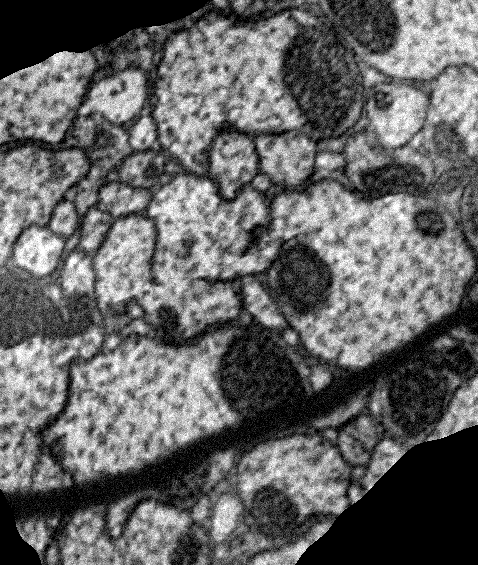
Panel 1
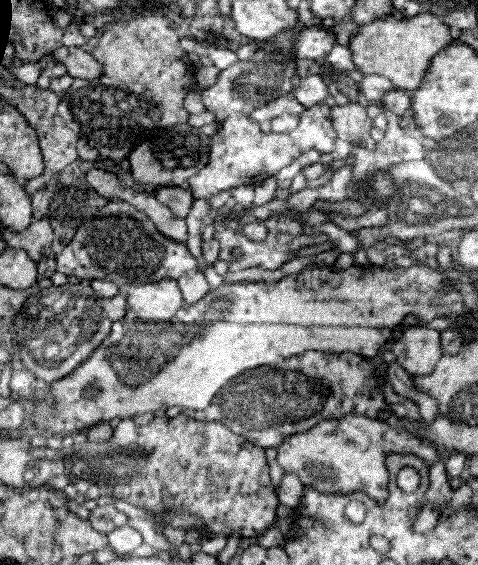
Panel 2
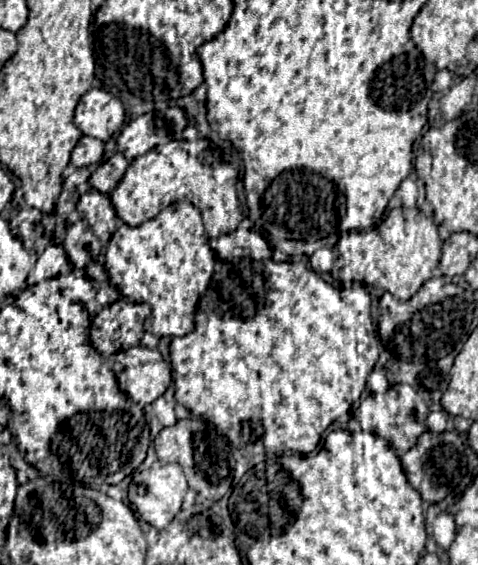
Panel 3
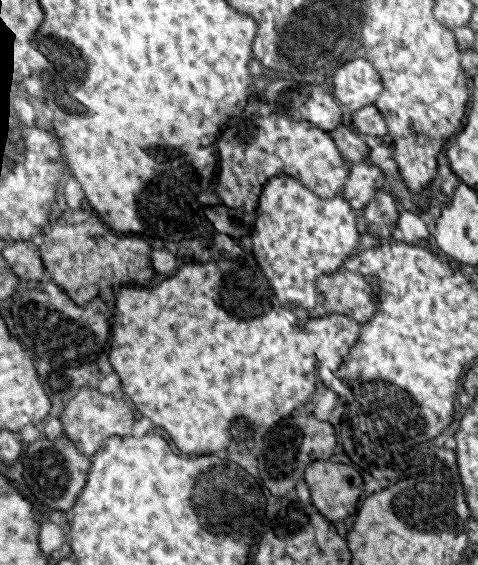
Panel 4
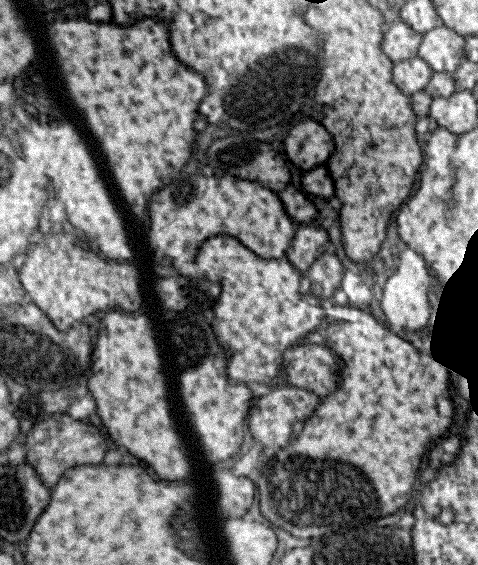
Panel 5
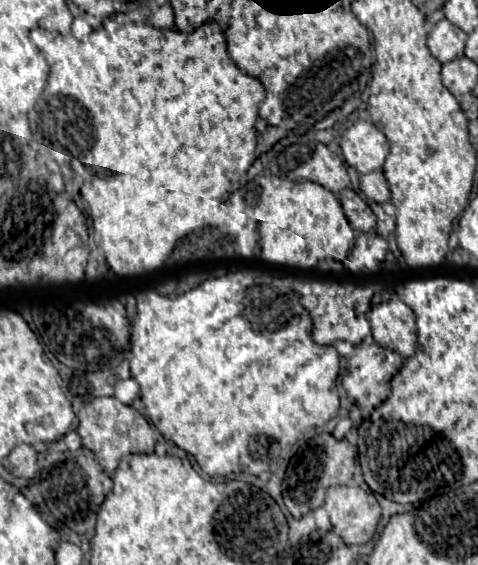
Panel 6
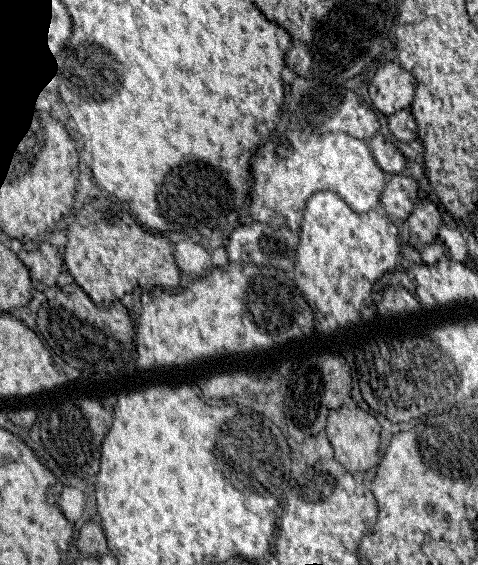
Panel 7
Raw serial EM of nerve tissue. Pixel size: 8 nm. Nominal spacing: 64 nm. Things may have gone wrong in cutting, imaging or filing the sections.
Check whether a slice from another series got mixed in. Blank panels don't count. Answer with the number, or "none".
2

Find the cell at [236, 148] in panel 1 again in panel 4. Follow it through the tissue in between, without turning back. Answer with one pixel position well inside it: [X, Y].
[348, 293]

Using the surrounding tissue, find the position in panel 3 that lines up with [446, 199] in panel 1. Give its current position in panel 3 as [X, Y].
[240, 455]

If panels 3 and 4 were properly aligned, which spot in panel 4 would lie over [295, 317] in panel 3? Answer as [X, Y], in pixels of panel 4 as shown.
[192, 316]

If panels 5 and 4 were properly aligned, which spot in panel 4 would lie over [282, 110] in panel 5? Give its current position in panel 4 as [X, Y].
[328, 52]

